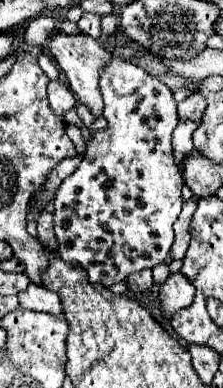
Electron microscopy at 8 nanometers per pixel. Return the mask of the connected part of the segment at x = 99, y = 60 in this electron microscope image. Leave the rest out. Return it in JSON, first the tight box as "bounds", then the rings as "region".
{"bounds":[48,31,110,117],"region":[[[60,31],[50,37],[48,51],[54,55],[58,67],[66,73],[68,85],[70,85],[72,93],[78,97],[78,101],[88,105],[90,111],[94,111],[94,115],[100,117],[102,115],[102,95],[100,95],[100,87],[98,87],[98,75],[100,75],[100,69],[110,61],[110,51],[102,49],[96,39],[92,39],[84,33],[66,35]]]}

